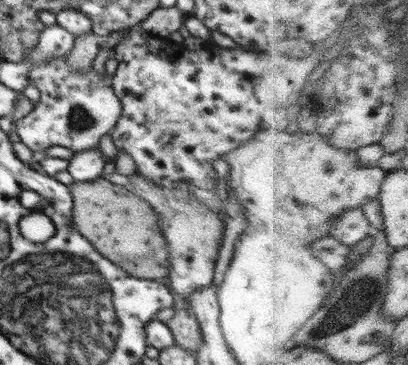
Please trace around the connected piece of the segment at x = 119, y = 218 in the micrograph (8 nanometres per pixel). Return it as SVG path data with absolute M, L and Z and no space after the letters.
M104 178L69 185L73 197L74 225L106 259L128 271L131 276L147 280L167 277L169 250L154 208L125 187L113 185Z

